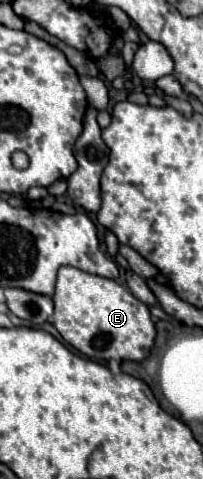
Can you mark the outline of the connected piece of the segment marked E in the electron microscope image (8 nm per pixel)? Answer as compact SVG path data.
M61 266L53 304L55 312L51 316L51 324L57 328L65 342L89 358L143 360L153 346L155 326L151 322L149 306L137 300L125 286L117 284L115 280L89 274L73 266Z

